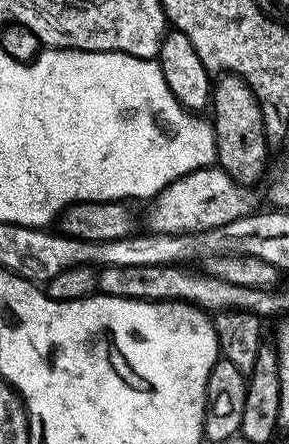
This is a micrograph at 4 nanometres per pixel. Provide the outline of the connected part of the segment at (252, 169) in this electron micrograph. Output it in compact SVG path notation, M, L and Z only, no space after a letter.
M238 74L220 75L211 86L212 110L213 134L217 138L216 165L229 173L240 186L252 188L265 174L265 157L271 149L255 92Z

